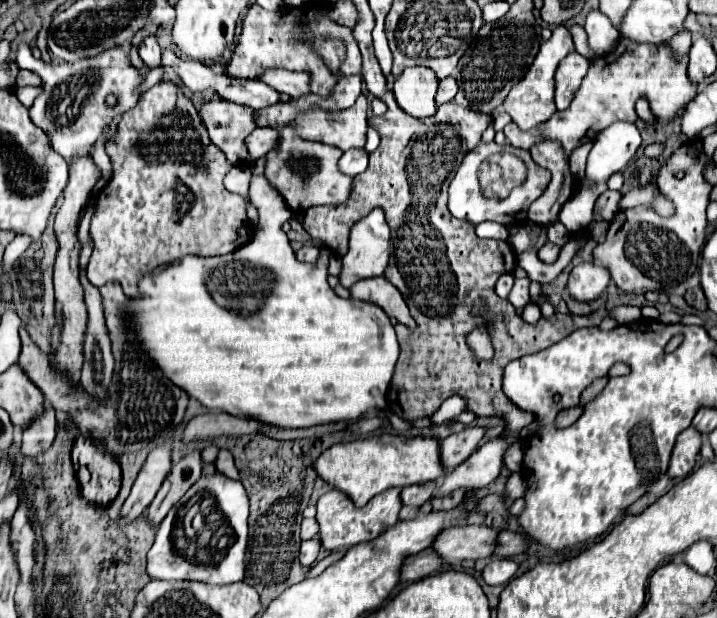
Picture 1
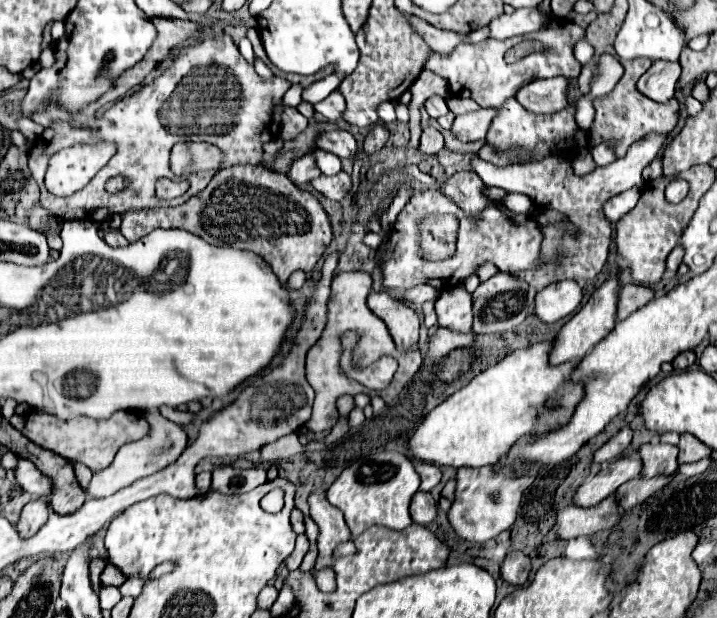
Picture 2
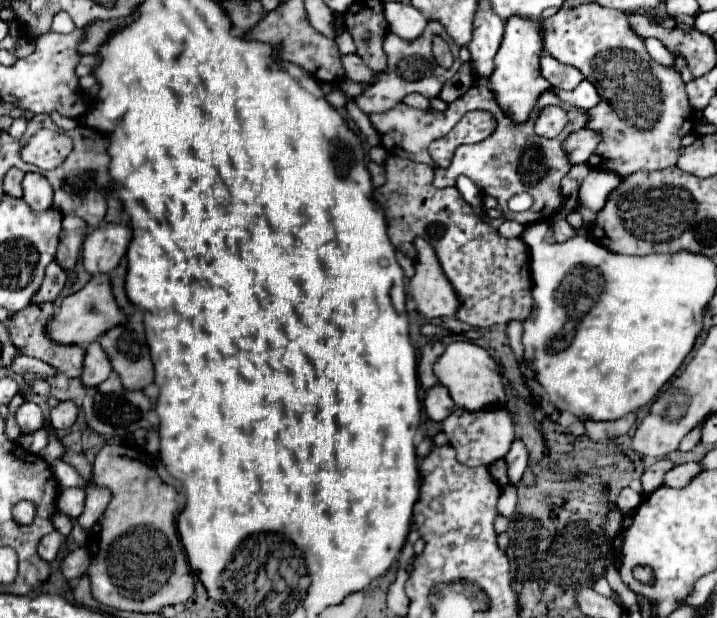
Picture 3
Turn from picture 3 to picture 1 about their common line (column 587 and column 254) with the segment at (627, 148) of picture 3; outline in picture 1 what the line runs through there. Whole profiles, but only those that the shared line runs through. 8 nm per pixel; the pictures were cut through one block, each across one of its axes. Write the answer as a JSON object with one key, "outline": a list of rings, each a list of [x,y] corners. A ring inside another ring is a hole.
{"outline":[[[252,4],[248,8],[246,18],[244,18],[238,46],[236,46],[236,50],[234,50],[234,54],[232,54],[230,62],[228,62],[228,76],[254,80],[266,68],[286,68],[286,70],[292,70],[292,72],[308,72],[310,74],[310,92],[326,96],[336,86],[336,76],[328,70],[326,64],[322,64],[318,60],[318,56],[308,46],[300,46],[300,42],[294,42],[302,34],[338,36],[338,38],[342,38],[342,42],[346,44],[348,54],[346,54],[346,60],[342,64],[342,72],[340,74],[342,76],[360,74],[362,60],[360,60],[360,50],[358,50],[358,44],[356,44],[356,40],[352,36],[352,30],[346,28],[346,26],[336,24],[334,20],[330,20],[328,14],[326,14],[326,4],[312,6],[312,8],[308,8],[308,4],[302,4],[302,6],[292,8],[290,12],[288,12],[288,8],[270,12],[270,10],[264,10],[258,4]],[[208,100],[200,108],[200,116],[208,128],[210,140],[234,166],[252,166],[244,138],[256,128],[254,109],[227,100],[218,100],[218,104]]]}

